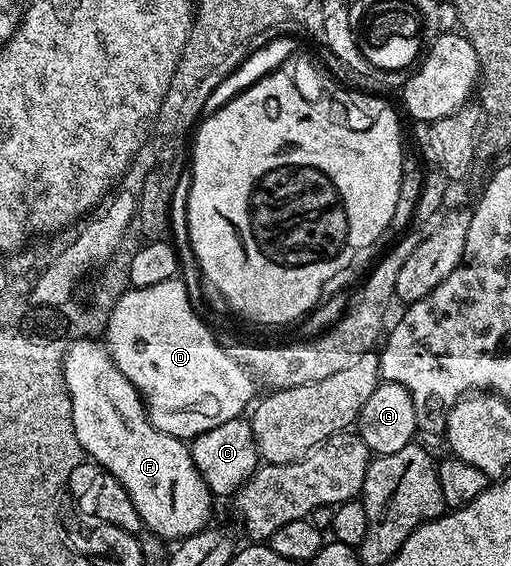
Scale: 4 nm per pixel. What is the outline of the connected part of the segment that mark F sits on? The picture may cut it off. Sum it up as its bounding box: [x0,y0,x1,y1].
[64,339,214,543]

